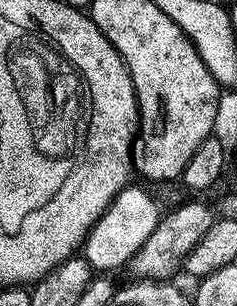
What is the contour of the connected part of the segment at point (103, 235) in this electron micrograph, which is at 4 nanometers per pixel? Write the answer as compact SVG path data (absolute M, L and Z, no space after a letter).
M128 185L114 197L112 203L90 228L84 242L84 256L94 271L114 271L124 263L129 264L142 249L161 220L161 212L153 199L142 189Z

